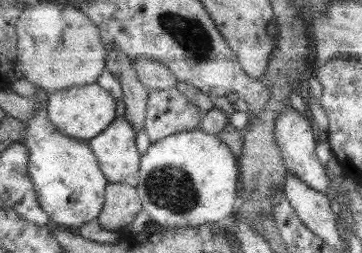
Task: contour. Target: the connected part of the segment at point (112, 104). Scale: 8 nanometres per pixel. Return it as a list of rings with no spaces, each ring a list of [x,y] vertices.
[[[98,83],[52,92],[48,102],[48,113],[53,124],[62,133],[85,141],[101,135],[118,117],[115,98]]]

